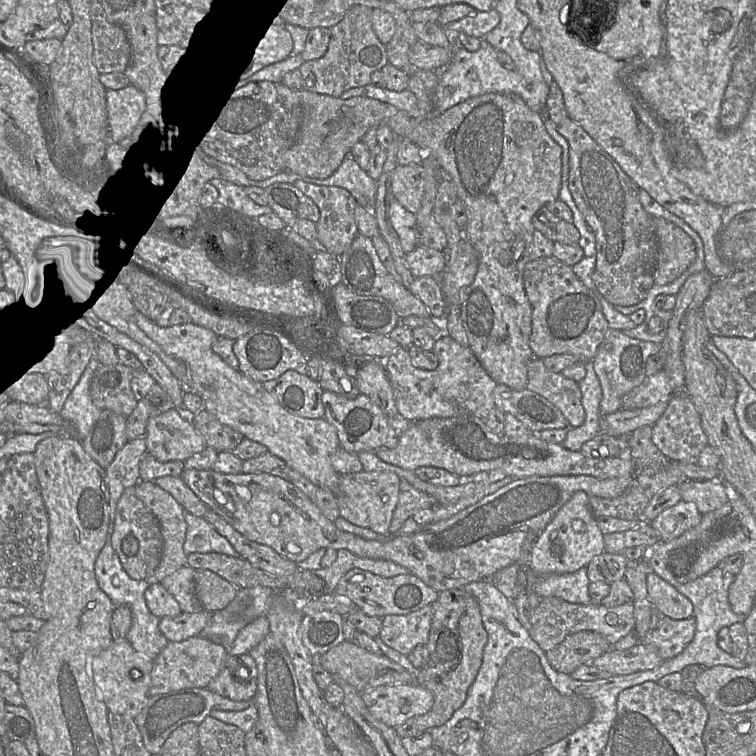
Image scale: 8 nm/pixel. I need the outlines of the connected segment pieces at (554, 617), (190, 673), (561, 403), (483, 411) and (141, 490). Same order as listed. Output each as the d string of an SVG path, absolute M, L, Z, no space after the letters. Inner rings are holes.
M545 597L533 611L530 624L530 637L545 653L560 644L567 636L581 631L597 632L605 637L610 646L614 646L634 629L634 605L633 602L628 602L621 606L607 608L601 604L580 605L557 597Z
M200 635L181 642L169 641L153 660L149 697L189 688L207 688L211 680L225 668L227 655L222 645Z
M533 357L527 365L526 388L546 398L565 416L570 428L581 426L585 421L582 394L578 382L562 373L546 369L542 359Z
M446 333L436 339L433 353L438 365L434 370L423 370L413 366L407 348L399 347L384 360L384 369L390 381L399 415L408 421L431 418L450 418L459 410L466 410L485 422L490 411L495 408L493 391L497 383L488 375L469 347L457 343Z
M139 481L135 486L137 497L153 512L157 517L163 536L163 552L160 563L154 573L146 580L150 584L161 583L162 580L187 564L187 555L184 552L186 540L187 523L185 520L185 509L167 491L159 487L154 482Z

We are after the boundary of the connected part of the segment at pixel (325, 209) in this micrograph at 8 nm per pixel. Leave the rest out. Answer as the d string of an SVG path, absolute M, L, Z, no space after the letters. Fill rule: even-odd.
M302 180L295 181L293 185L311 198L319 208L320 218L316 222L319 248L340 257L359 234L355 221L356 199L349 191L338 186L323 186Z

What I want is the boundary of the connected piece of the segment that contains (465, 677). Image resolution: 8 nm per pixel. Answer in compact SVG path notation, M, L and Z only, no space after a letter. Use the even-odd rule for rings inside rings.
M463 588L439 592L437 600L430 605L433 618L429 639L425 645L428 650L428 660L426 665L416 672L415 683L433 693L434 704L428 713L411 718L402 726L395 728L401 739L430 732L431 729L440 727L451 719L466 700L468 690L481 667L488 639L479 605Z

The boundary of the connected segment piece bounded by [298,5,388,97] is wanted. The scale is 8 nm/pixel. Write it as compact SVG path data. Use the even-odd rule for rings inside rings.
M354 5L346 11L341 21L329 28L329 44L325 54L315 60L303 61L298 68L303 90L341 97L351 88L371 84L371 74L388 63L386 45L372 28L371 14L371 8Z

